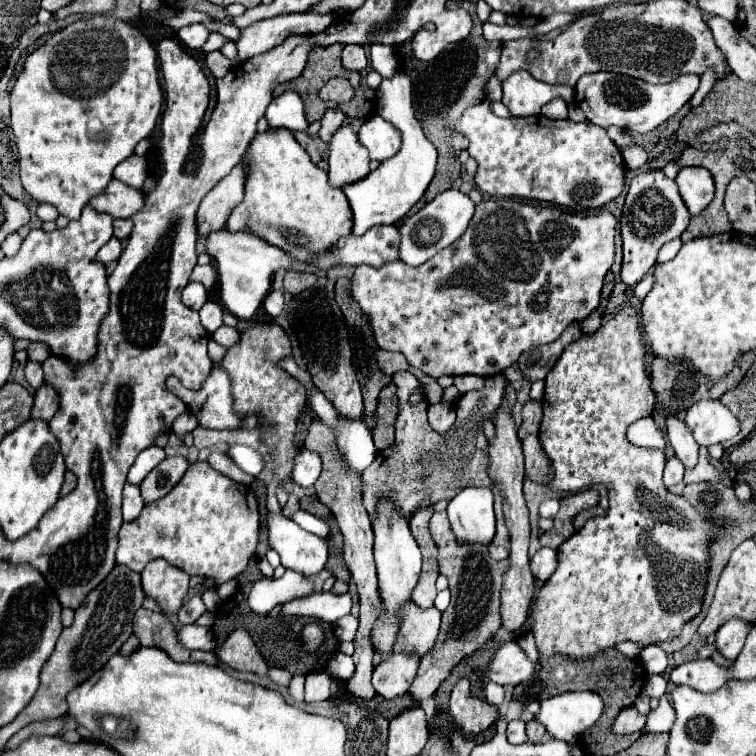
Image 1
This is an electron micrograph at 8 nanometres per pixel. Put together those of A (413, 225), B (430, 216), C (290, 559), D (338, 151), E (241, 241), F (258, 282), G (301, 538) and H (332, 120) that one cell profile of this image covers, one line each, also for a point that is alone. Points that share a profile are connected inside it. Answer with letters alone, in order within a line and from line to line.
A B
C G
D
E F
H

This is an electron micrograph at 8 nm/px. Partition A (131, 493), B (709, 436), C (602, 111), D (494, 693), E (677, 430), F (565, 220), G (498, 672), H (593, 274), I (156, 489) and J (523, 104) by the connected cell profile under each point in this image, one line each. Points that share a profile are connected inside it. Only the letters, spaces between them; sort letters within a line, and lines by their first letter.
A
B
C
D
E
F H
G
I
J

